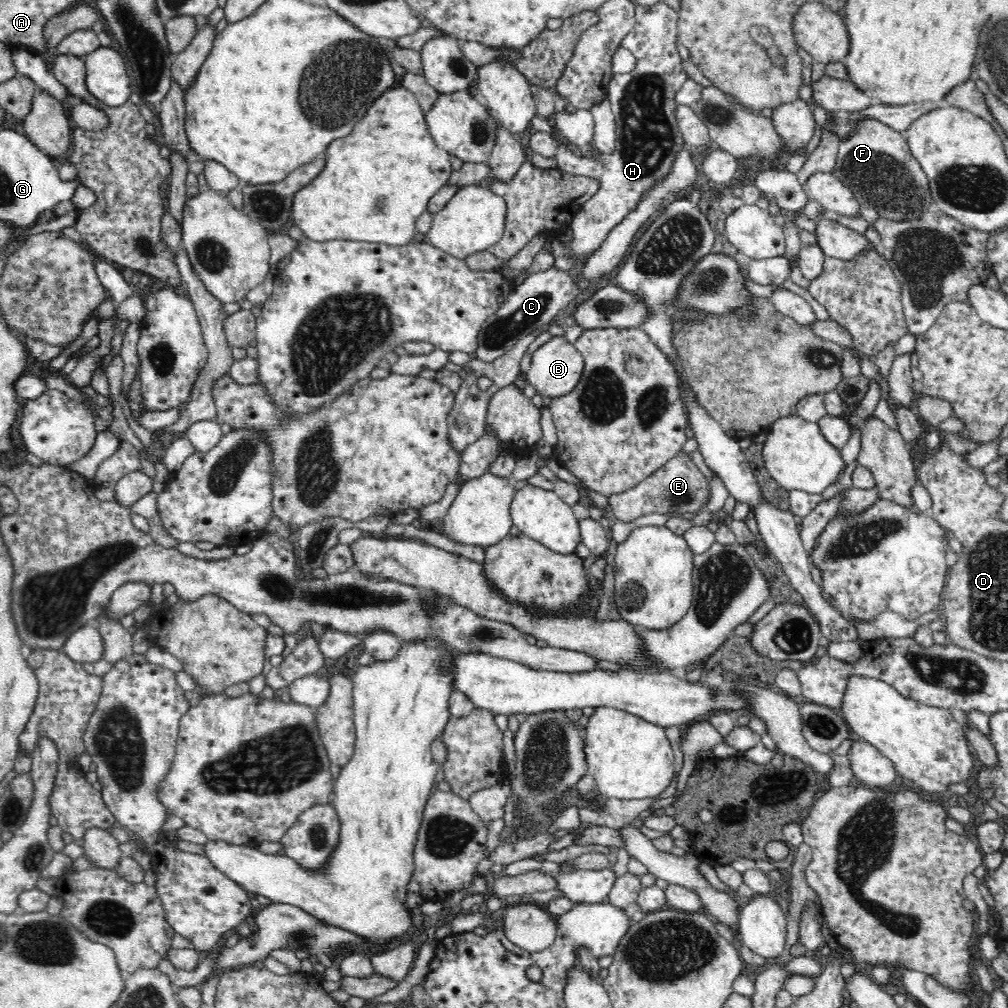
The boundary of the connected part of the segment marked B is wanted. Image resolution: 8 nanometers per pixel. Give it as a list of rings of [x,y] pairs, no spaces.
[[[555,336],[532,353],[526,380],[540,395],[556,398],[574,390],[582,372],[582,353],[564,337]]]

